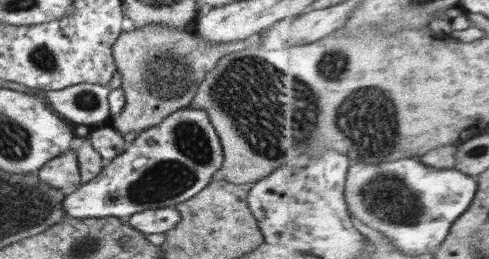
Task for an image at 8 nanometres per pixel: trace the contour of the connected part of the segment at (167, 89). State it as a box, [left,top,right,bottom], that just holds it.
[109,24,249,134]

